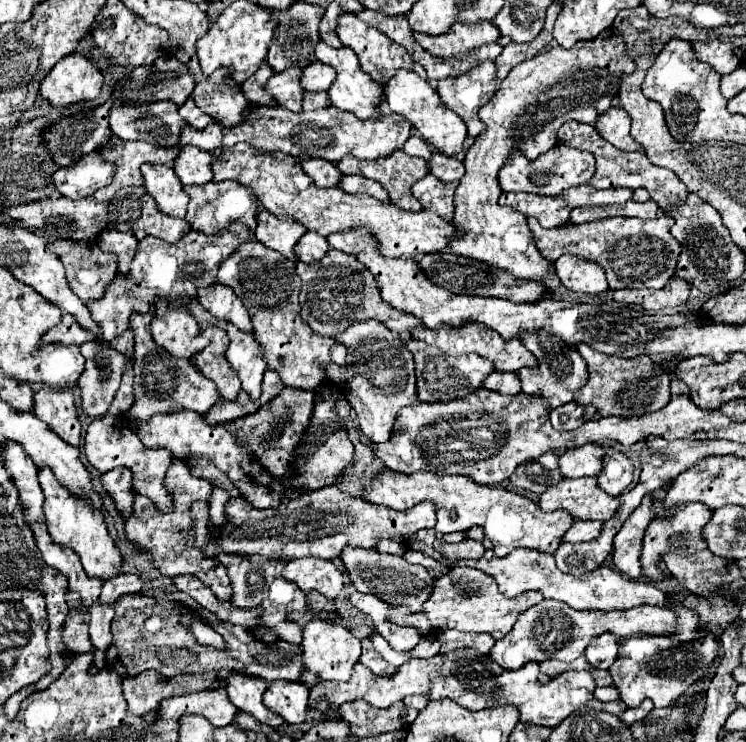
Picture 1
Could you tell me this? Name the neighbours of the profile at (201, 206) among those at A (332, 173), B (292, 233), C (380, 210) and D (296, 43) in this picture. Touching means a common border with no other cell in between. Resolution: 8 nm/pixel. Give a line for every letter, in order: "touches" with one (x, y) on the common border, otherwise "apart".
A: apart
B: touches (256, 223)
C: touches (239, 184)
D: apart

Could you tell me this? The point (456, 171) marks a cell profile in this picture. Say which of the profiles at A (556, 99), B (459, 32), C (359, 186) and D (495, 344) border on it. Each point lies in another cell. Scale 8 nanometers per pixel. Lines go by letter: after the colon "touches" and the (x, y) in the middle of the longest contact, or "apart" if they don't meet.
A: touches (464, 170)
B: apart
C: apart
D: apart

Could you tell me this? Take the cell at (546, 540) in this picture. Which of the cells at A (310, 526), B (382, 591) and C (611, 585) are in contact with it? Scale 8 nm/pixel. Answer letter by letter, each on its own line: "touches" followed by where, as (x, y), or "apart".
A: touches (407, 509)
B: apart
C: touches (521, 547)

